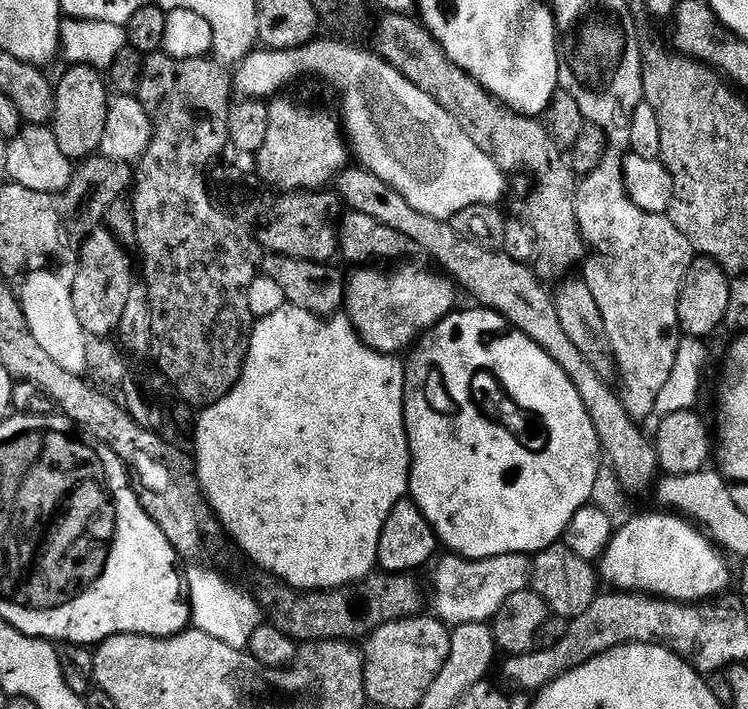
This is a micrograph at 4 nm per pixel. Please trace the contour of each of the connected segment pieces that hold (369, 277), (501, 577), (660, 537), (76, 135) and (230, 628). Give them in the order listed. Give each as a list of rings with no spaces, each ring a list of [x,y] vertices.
[[[360,266],[355,269],[356,272],[352,277],[347,277],[346,283],[342,288],[342,308],[346,313],[348,321],[354,326],[354,330],[362,338],[362,342],[366,346],[370,346],[376,352],[387,352],[389,354],[400,354],[403,353],[403,348],[405,350],[411,349],[415,345],[416,341],[432,328],[438,322],[442,322],[442,318],[446,318],[451,312],[457,307],[456,304],[456,292],[458,293],[458,288],[455,283],[447,275],[437,274],[435,271],[427,272],[424,268],[400,268],[404,266],[396,266],[393,272],[383,272],[383,267],[380,266]]]
[[[515,552],[485,560],[465,560],[463,556],[451,554],[445,557],[432,572],[430,608],[449,626],[470,622],[488,624],[495,621],[498,610],[502,610],[506,598],[529,587],[530,560],[527,555]]]
[[[676,514],[636,516],[617,527],[598,561],[598,576],[621,592],[642,592],[662,600],[707,602],[728,588],[725,553],[695,523]]]
[[[74,64],[65,67],[64,77],[55,81],[56,101],[50,127],[62,154],[73,162],[83,162],[97,155],[102,142],[102,130],[106,130],[106,114],[110,103],[110,88],[101,69],[91,64]]]
[[[192,566],[189,572],[186,572],[186,599],[192,610],[192,624],[195,631],[210,634],[210,638],[218,638],[218,642],[226,642],[226,646],[247,649],[250,638],[254,630],[262,623],[262,613],[260,605],[256,602],[256,597],[251,591],[239,588],[236,584],[231,584],[220,572],[211,572],[208,566]]]

